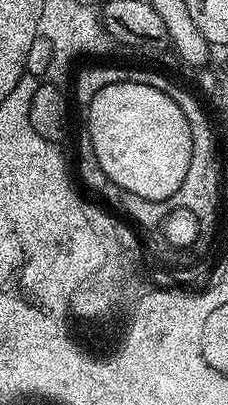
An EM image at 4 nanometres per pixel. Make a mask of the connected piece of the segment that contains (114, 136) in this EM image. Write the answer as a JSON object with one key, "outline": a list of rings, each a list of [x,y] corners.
{"outline":[[[116,82],[97,92],[86,114],[86,131],[93,142],[94,155],[113,187],[121,186],[123,193],[156,202],[174,196],[182,188],[190,168],[190,125],[166,92],[147,84]]]}

